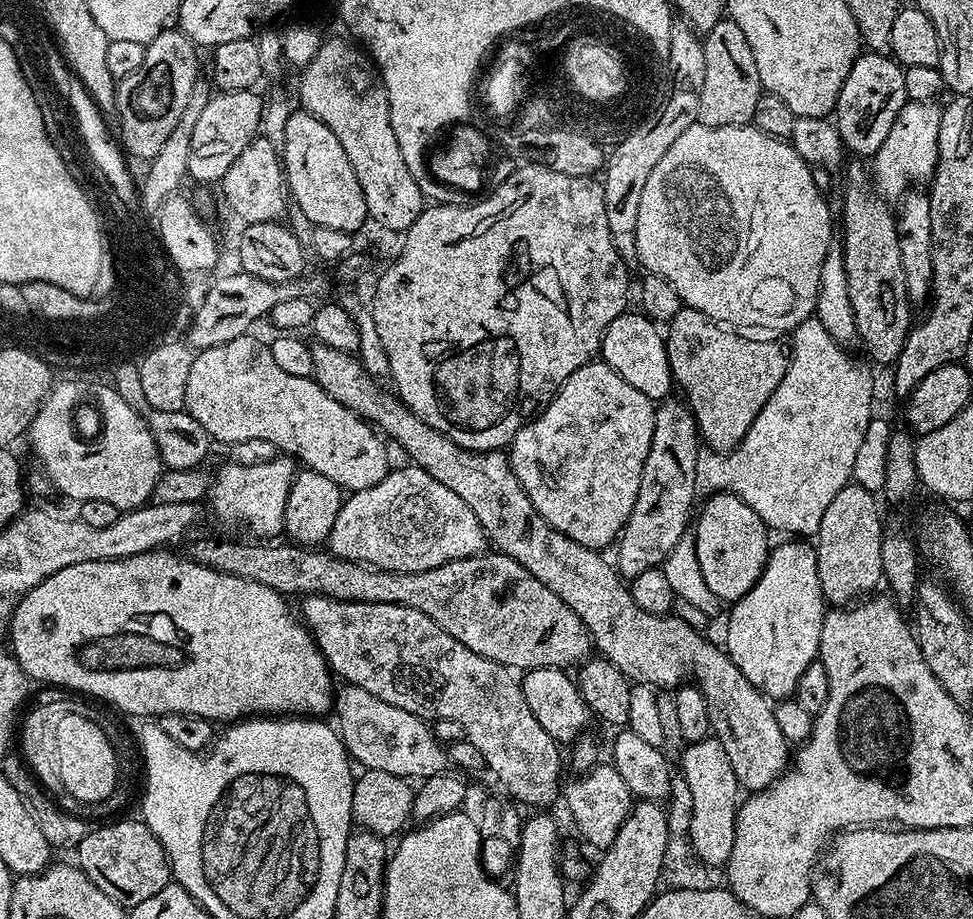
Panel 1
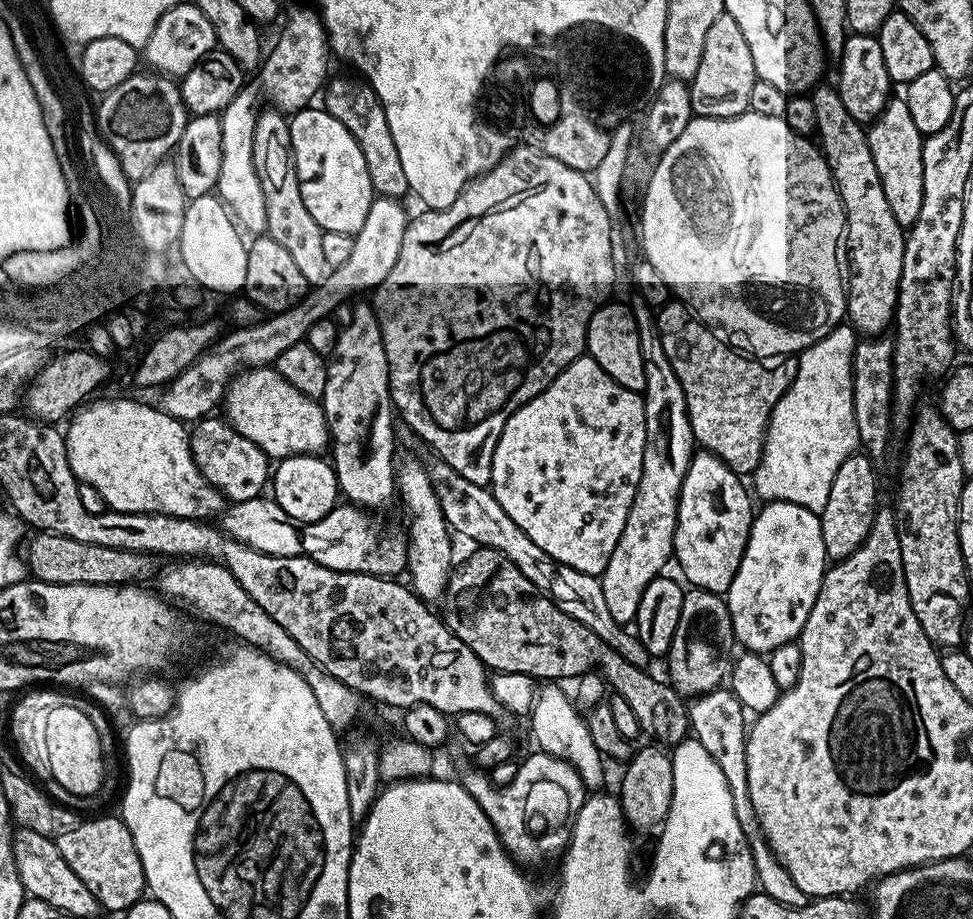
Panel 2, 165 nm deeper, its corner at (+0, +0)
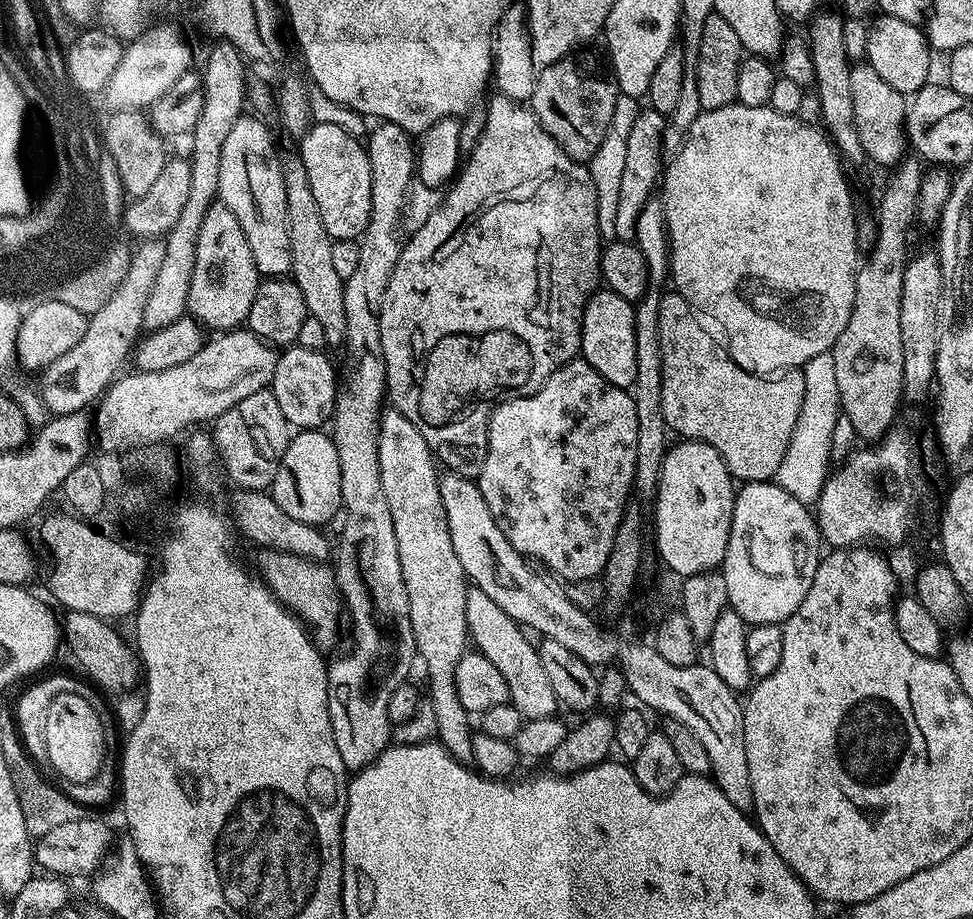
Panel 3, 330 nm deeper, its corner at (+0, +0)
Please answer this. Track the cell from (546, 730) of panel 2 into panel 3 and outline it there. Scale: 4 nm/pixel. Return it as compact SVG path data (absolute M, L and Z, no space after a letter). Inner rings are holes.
M474 586L469 587L466 598L466 622L475 651L481 652L486 658L490 658L492 665L498 666L502 678L506 678L508 699L520 711L523 719L533 720L557 715L556 695L546 678L546 670L542 670L542 658L537 645L528 641L529 633L509 618L506 610L502 610L502 606L494 602L494 598L482 594L482 590Z

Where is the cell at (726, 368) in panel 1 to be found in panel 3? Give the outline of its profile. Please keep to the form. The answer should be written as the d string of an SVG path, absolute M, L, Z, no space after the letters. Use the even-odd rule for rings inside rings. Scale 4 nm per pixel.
M675 290L665 291L658 302L658 338L660 339L660 349L662 350L662 418L668 423L669 429L673 433L677 432L677 437L686 440L701 440L704 444L714 446L718 450L720 457L726 462L728 472L732 475L733 481L743 482L744 484L763 484L771 481L775 477L778 466L782 466L782 458L786 458L786 446L790 446L790 438L794 434L794 426L798 422L798 414L802 410L802 398L806 398L806 382L801 369L789 368L788 371L773 375L771 378L766 376L756 376L752 372L742 370L742 366L730 359L726 350L698 326L698 318L694 318L694 310Z

